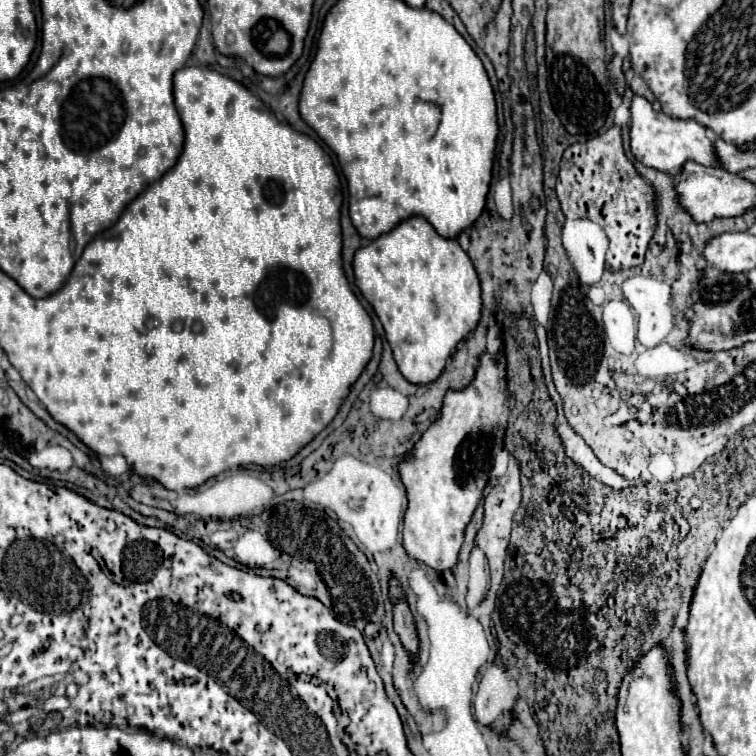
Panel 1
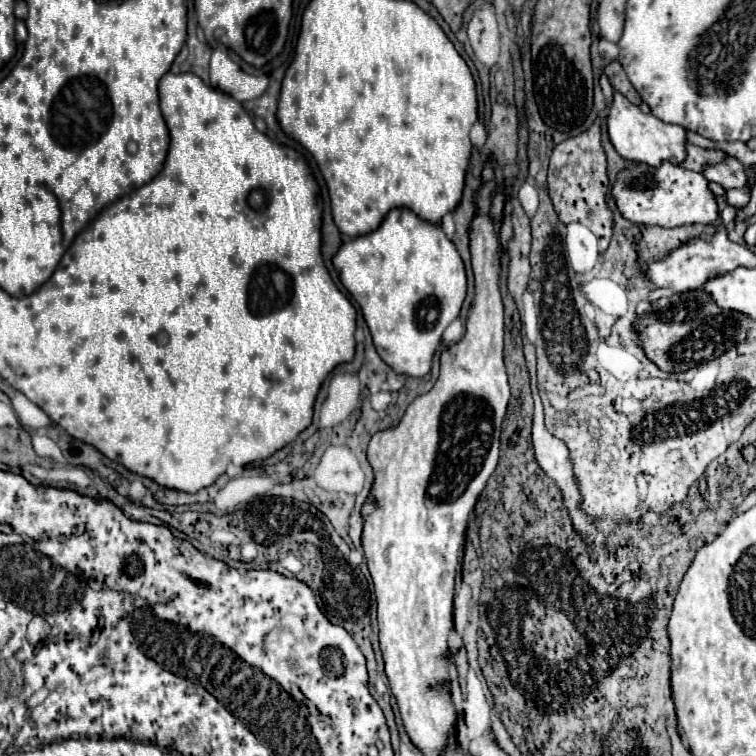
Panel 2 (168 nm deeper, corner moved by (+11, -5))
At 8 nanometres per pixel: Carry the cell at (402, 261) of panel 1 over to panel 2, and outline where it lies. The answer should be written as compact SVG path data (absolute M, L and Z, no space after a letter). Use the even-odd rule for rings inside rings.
M393 209L379 229L345 243L333 265L343 287L361 307L379 357L395 373L427 375L441 333L459 317L467 295L463 261L443 229L407 209Z

